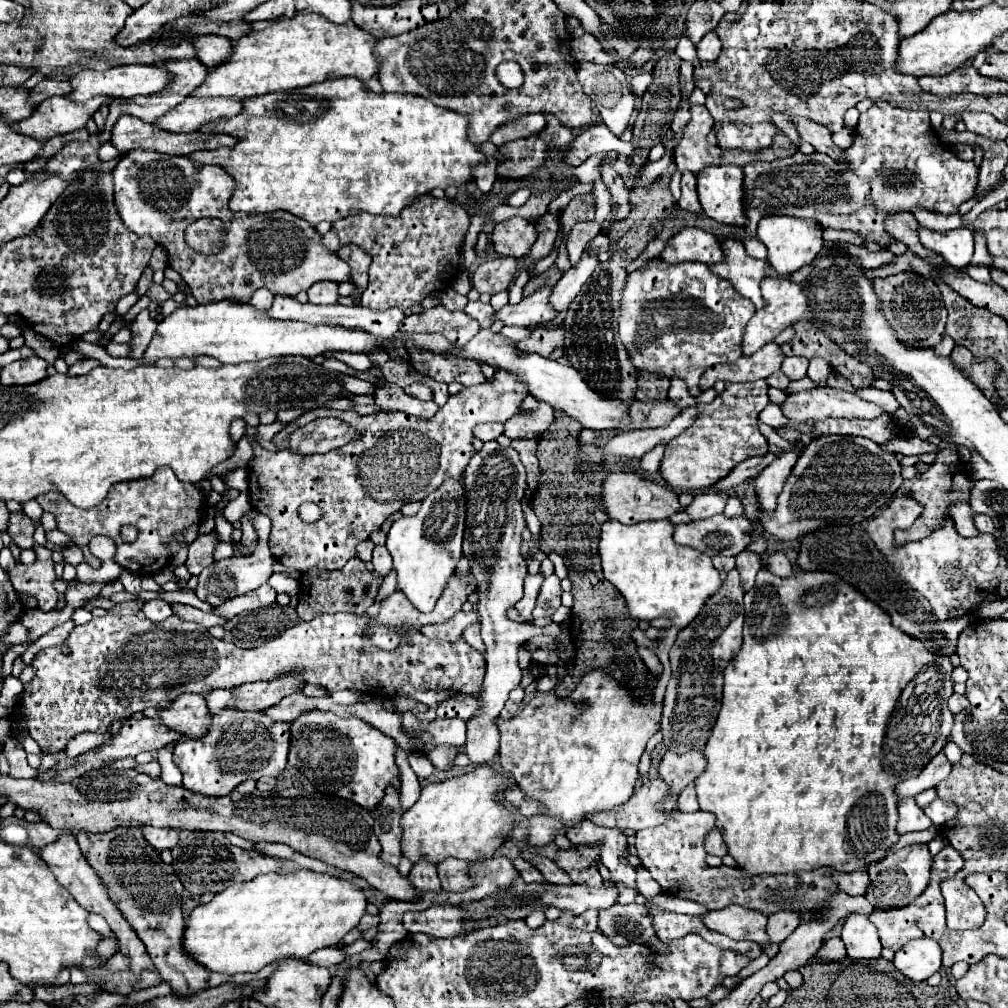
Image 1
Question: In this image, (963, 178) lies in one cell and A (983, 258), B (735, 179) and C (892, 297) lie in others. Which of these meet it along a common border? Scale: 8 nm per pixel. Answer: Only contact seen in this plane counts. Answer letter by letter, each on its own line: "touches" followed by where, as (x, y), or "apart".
A: apart
B: touches (743, 198)
C: apart

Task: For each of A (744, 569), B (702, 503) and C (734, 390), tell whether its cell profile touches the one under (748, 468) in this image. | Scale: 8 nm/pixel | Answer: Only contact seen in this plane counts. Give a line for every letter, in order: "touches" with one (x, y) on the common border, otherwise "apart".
A: apart
B: touches (720, 489)
C: touches (737, 465)

